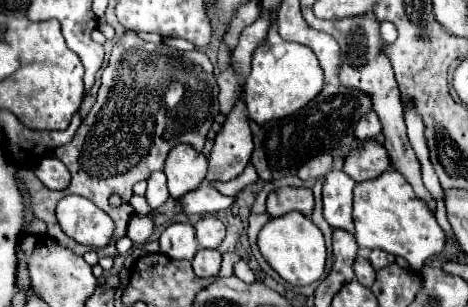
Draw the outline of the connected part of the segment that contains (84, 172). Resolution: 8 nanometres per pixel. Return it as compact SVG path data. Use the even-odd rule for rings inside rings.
M127 32L113 46L109 64L107 64L107 68L103 70L103 76L101 76L101 90L97 94L97 102L93 104L89 116L83 118L79 130L75 132L75 138L69 144L59 146L57 150L51 152L63 164L67 164L67 168L73 176L71 184L61 192L53 192L35 176L32 170L18 169L16 172L17 179L22 182L23 178L25 190L27 190L29 200L31 200L33 214L47 222L49 236L53 236L61 246L69 246L69 250L73 250L79 256L83 256L89 250L89 246L83 246L83 244L75 242L73 238L67 238L67 234L63 234L63 230L61 230L61 226L55 218L55 206L61 200L61 196L79 194L79 196L91 200L93 204L97 204L103 212L107 212L113 218L115 234L113 234L111 242L103 250L97 250L97 252L99 252L101 258L103 256L117 256L115 240L127 232L127 222L130 221L131 214L133 214L133 208L129 204L129 198L133 196L133 184L139 182L139 180L147 180L151 172L161 170L169 150L173 146L177 146L179 142L191 144L199 152L203 150L205 136L207 136L207 132L213 124L213 116L219 112L217 92L219 92L219 88L217 88L217 82L215 82L213 66L203 52L199 52L199 50L179 52L179 50L173 50L173 48L163 46L163 44L143 42L135 32ZM115 194L121 198L119 208L113 208L109 204L109 198L115 196Z

